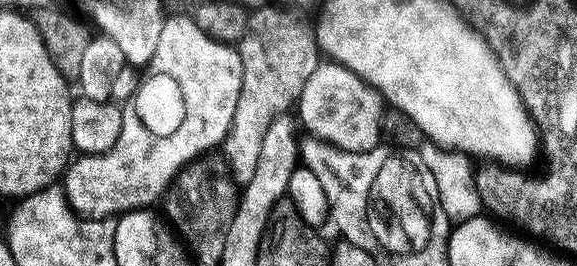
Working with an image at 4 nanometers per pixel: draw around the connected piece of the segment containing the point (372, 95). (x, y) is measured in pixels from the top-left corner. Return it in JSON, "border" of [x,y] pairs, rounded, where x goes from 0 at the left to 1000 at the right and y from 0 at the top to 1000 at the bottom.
{"border":[[[563,199],[555,211],[549,256],[532,289],[522,353],[513,361],[511,417],[513,402],[530,485],[549,523],[574,508],[594,538],[631,538],[648,504],[664,402],[664,350],[624,252],[591,237],[588,214]]]}

